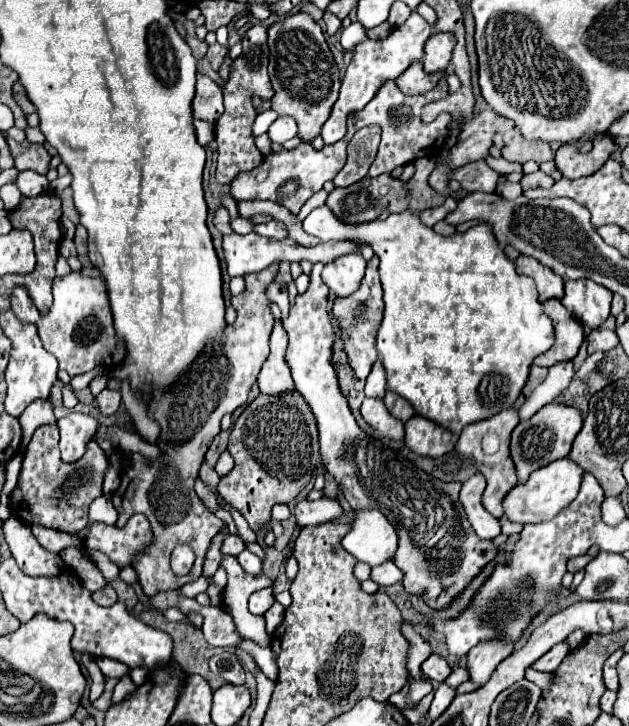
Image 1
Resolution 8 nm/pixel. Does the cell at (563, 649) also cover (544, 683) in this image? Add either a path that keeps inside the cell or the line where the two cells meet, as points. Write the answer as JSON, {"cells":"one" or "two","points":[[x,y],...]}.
{"cells":"two","points":[[532,667],[534,668],[534,670],[538,672],[556,671]]}

